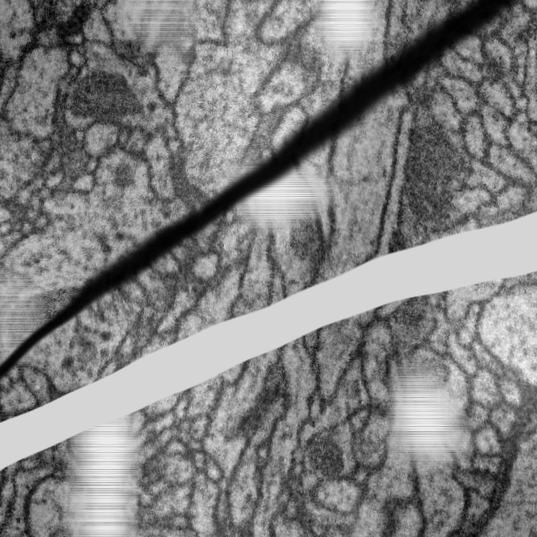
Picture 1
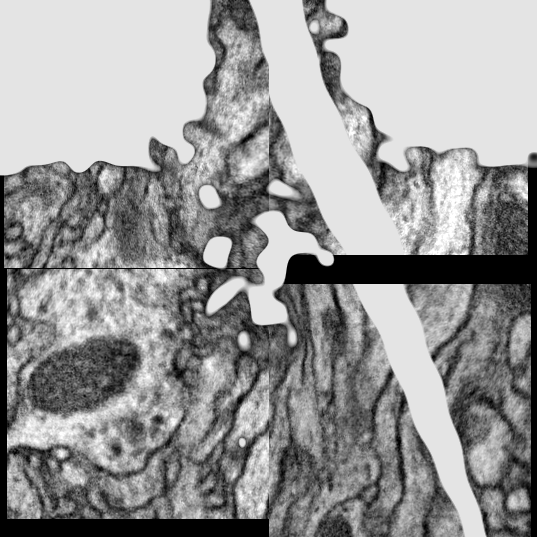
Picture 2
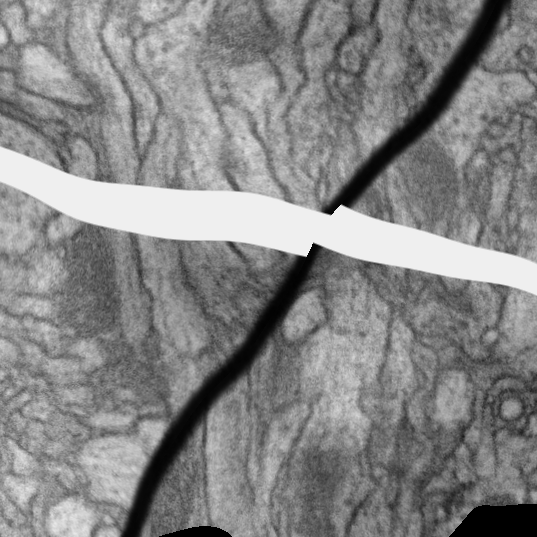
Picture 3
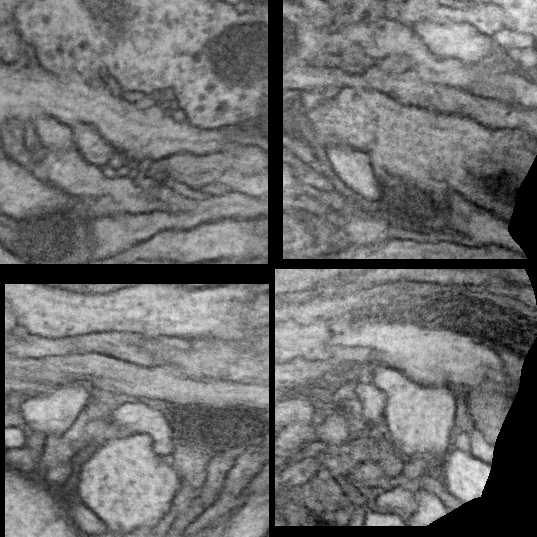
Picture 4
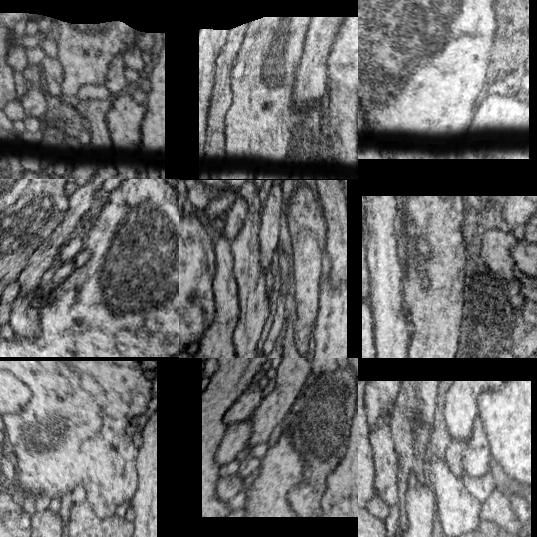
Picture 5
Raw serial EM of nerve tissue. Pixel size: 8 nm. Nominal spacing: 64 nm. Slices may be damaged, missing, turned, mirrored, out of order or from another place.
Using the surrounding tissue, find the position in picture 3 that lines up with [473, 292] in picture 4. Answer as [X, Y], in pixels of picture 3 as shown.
[198, 488]

